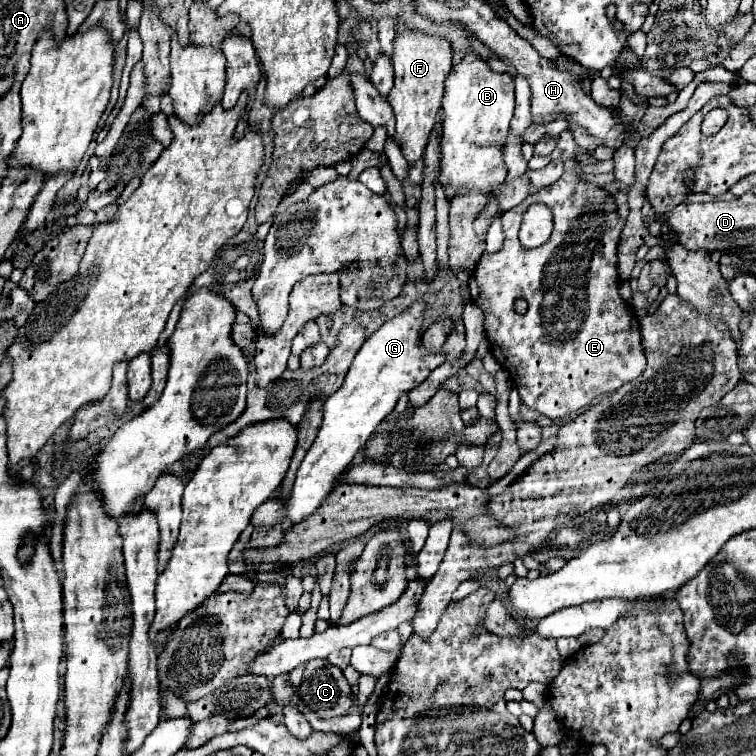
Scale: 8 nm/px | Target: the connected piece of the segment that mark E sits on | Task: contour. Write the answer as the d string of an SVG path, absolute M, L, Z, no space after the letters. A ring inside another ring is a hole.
M565 172L555 184L535 192L529 200L507 210L501 216L505 246L489 254L485 252L469 278L471 302L475 302L485 316L485 336L491 344L491 352L501 366L507 366L521 402L547 418L563 418L579 408L591 404L597 396L609 390L619 390L623 384L635 380L645 370L645 354L641 346L641 332L635 314L619 296L617 274L617 244L625 220L617 216L617 202L607 196L603 186L587 182L579 172ZM533 202L543 202L553 210L555 228L551 238L533 250L519 244L517 232L523 212ZM525 298L529 304L527 314L519 316L513 310L513 302Z

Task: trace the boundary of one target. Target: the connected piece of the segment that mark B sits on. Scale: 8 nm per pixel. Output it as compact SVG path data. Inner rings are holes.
M467 52L459 64L455 64L445 80L443 98L443 170L441 184L445 190L453 188L477 188L487 192L493 186L505 182L507 168L503 164L503 144L507 140L509 122L515 112L513 78L499 74L475 52Z

